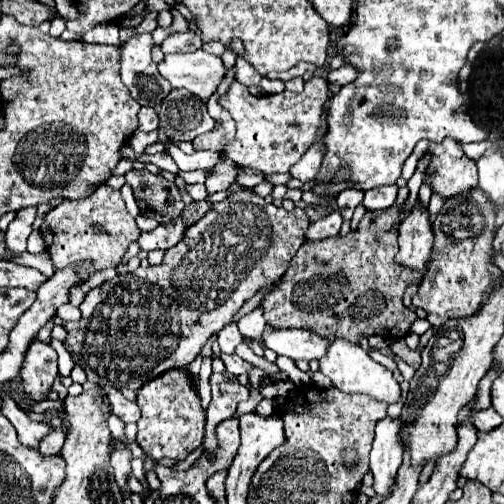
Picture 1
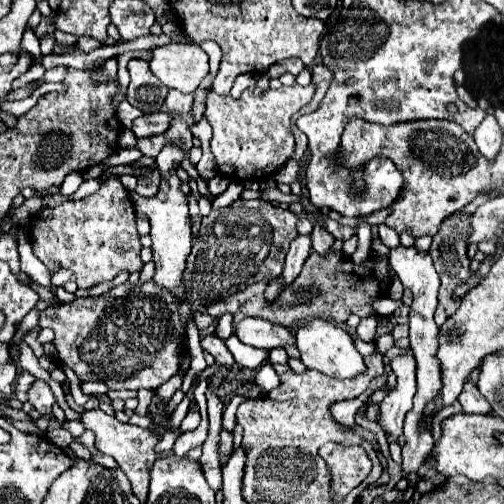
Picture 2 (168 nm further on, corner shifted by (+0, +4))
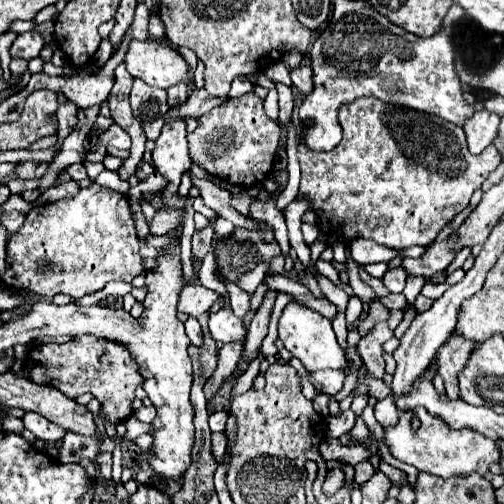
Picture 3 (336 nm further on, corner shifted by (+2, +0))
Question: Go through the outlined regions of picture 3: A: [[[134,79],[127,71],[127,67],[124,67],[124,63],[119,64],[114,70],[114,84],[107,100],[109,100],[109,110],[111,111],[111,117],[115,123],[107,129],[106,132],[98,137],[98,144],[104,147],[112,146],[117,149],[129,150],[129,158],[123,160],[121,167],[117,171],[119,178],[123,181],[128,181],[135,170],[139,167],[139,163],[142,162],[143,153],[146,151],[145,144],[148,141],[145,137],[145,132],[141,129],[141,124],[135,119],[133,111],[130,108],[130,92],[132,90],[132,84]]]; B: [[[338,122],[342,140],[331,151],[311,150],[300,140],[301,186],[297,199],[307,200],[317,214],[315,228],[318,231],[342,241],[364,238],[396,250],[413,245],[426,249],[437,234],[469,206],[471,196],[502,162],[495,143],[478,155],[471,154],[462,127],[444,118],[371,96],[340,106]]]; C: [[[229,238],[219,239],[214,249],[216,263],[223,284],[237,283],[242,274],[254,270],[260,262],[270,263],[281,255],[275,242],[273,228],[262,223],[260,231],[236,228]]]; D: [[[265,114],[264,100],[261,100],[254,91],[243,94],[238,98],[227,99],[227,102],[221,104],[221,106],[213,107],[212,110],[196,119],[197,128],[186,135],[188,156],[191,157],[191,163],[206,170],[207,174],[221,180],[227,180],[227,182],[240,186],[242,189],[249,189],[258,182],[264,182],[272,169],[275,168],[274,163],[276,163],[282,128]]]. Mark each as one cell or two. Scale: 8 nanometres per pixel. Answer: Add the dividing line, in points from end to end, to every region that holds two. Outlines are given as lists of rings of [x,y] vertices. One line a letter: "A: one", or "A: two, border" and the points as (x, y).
A: two, border (114, 123), (130, 138), (129, 150)
B: one
C: one
D: one

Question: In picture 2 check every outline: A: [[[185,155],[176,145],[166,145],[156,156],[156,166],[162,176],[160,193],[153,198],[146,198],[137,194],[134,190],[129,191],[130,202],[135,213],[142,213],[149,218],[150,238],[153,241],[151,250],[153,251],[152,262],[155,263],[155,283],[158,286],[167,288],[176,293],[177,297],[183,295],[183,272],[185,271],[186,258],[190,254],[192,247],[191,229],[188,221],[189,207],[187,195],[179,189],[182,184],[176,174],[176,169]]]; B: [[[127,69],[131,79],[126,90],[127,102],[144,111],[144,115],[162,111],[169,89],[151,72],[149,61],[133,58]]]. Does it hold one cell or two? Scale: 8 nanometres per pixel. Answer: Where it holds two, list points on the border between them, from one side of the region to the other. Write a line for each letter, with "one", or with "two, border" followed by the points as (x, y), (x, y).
A: one
B: one

